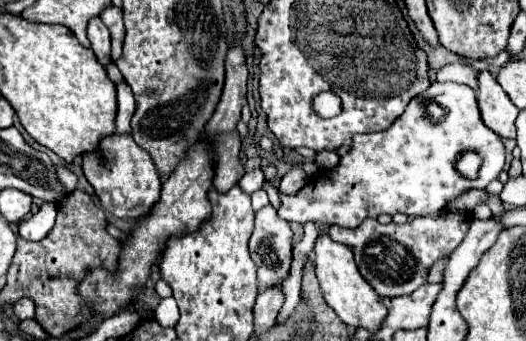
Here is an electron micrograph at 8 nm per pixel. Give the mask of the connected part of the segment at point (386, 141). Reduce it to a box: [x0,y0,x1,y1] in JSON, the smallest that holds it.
[278,83,504,229]

